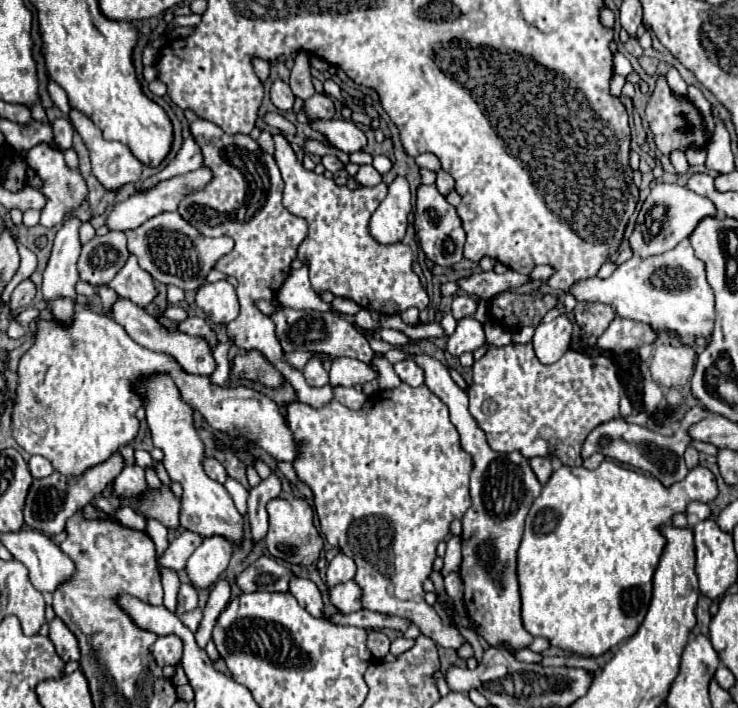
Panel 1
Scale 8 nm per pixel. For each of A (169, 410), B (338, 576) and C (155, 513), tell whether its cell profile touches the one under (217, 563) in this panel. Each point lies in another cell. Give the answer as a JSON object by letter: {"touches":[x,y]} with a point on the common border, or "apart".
{"A":{"touches":[222,537]},"B":"apart","C":"apart"}

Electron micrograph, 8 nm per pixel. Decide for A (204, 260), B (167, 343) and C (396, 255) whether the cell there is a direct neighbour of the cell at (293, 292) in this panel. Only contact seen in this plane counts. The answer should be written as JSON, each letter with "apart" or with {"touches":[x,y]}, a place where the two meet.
{"A":"apart","B":"apart","C":{"touches":[309,278]}}

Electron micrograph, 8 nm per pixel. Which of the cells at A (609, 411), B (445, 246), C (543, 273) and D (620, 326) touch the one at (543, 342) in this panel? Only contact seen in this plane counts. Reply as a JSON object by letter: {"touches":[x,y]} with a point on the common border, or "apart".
{"A":{"touches":[545,363]},"B":"apart","C":"apart","D":"apart"}

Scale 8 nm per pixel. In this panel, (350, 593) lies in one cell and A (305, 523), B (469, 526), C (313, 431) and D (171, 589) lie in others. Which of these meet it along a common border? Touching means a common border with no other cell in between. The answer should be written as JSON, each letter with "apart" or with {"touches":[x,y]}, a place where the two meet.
{"A":"apart","B":"apart","C":{"touches":[360,592]},"D":"apart"}

